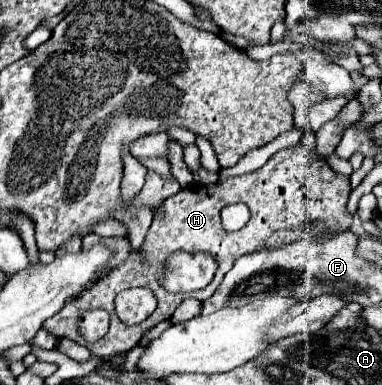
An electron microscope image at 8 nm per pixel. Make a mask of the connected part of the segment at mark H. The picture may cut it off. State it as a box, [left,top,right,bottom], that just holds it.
[42,145,352,357]

